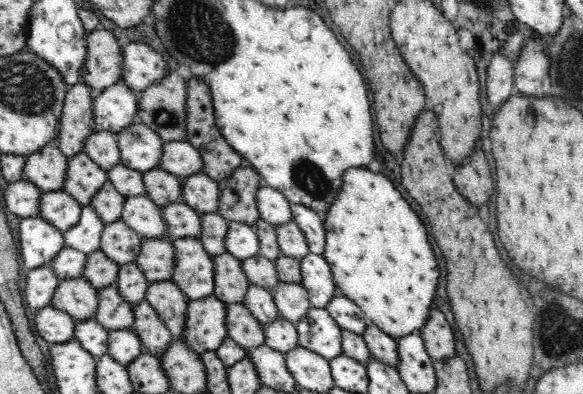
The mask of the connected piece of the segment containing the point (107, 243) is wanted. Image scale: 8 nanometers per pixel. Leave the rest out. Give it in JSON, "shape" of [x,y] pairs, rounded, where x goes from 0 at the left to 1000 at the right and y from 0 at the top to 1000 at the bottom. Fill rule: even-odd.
{"shape":[[[211,558],[180,566],[170,627],[190,662],[204,673],[228,668],[242,637],[242,607]]]}

